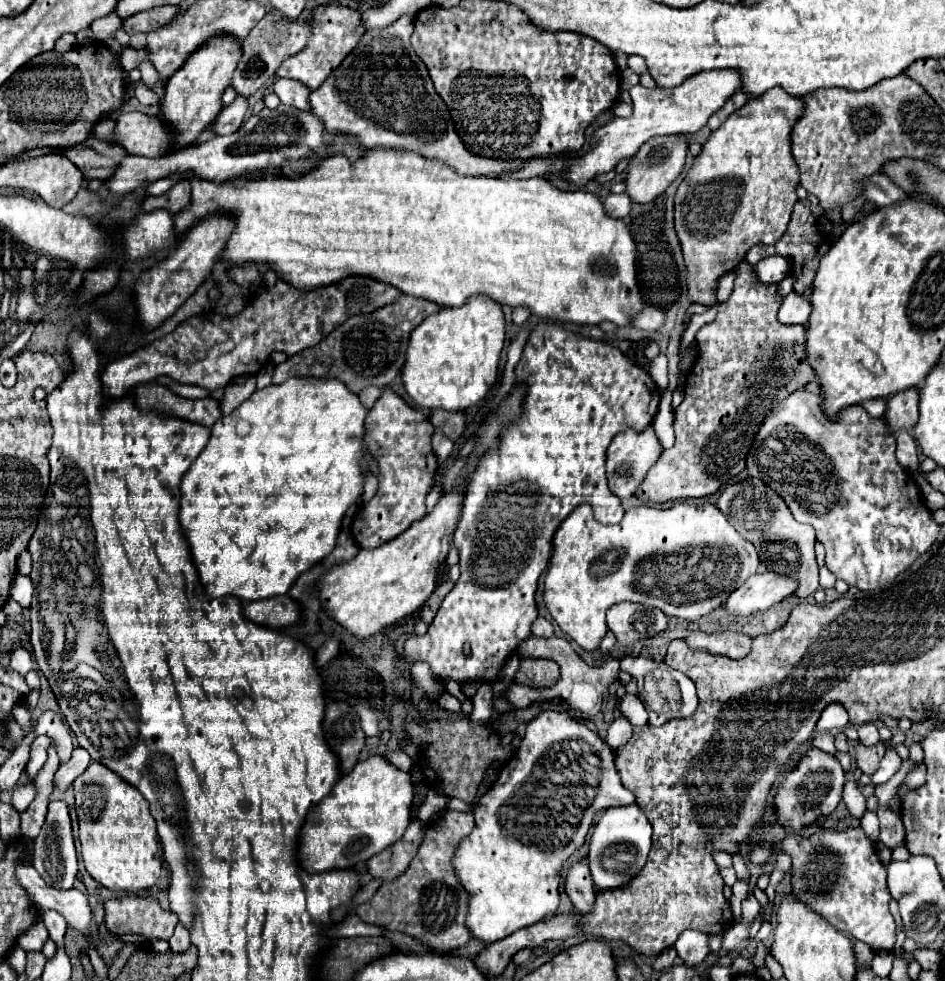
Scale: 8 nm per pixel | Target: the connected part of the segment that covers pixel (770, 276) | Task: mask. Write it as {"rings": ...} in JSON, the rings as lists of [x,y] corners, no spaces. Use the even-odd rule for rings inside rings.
{"rings":[[[774,255],[774,257],[762,259],[760,263],[756,263],[754,269],[758,271],[758,279],[760,279],[762,283],[778,283],[778,281],[782,281],[784,277],[788,277],[792,265],[788,263],[788,259],[780,257],[780,255],[778,255],[778,257]]]}

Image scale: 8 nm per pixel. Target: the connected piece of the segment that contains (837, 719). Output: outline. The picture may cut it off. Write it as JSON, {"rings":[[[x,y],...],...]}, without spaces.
{"rings":[[[832,703],[822,711],[822,715],[816,723],[816,731],[826,733],[826,731],[834,731],[834,729],[844,729],[846,725],[848,725],[848,713],[844,711],[844,705]]]}

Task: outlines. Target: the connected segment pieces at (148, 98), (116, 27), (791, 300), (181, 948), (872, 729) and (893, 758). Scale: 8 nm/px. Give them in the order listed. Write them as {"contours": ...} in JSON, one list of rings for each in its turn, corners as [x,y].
{"contours":[[[[138,81],[138,83],[134,83],[134,89],[136,89],[136,97],[138,97],[138,101],[142,103],[142,105],[152,105],[152,103],[158,103],[158,99],[156,99],[156,95],[142,83],[142,81]]],[[[110,13],[106,17],[96,19],[90,25],[90,29],[98,41],[110,41],[110,39],[114,39],[114,33],[122,29],[122,19],[118,17],[118,13]]],[[[790,293],[786,295],[780,311],[778,311],[778,319],[782,323],[802,323],[806,325],[808,319],[810,319],[810,313],[812,313],[812,303],[810,299],[804,295],[804,293]]],[[[178,923],[176,929],[174,929],[174,935],[168,939],[168,943],[170,943],[170,951],[172,951],[172,953],[184,953],[184,951],[190,947],[188,929],[184,929],[184,927]]],[[[866,723],[862,727],[858,727],[858,735],[860,735],[860,743],[862,745],[876,745],[880,743],[880,733],[878,733],[878,727],[874,723]]],[[[888,749],[886,755],[884,755],[884,759],[882,759],[882,763],[880,763],[880,767],[878,767],[878,771],[872,775],[872,783],[874,785],[886,783],[900,769],[900,765],[902,765],[902,759],[896,753],[896,749]]]]}

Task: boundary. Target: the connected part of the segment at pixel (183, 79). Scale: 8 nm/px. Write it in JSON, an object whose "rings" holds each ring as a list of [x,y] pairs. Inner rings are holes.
{"rings":[[[216,35],[198,47],[192,57],[186,59],[184,67],[176,71],[166,83],[166,95],[160,105],[160,115],[176,127],[176,149],[192,145],[196,137],[206,129],[208,123],[216,119],[222,111],[222,95],[224,89],[232,83],[232,71],[236,71],[236,63],[240,61],[242,45],[232,39],[232,35]]]}

